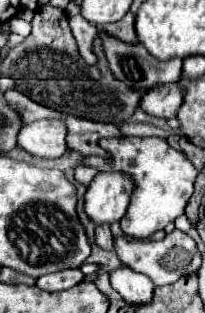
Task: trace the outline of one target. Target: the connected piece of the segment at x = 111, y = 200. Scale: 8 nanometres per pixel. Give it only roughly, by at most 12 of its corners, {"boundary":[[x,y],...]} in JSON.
{"boundary":[[100,172],[86,192],[86,214],[100,226],[118,222],[134,180]]}

